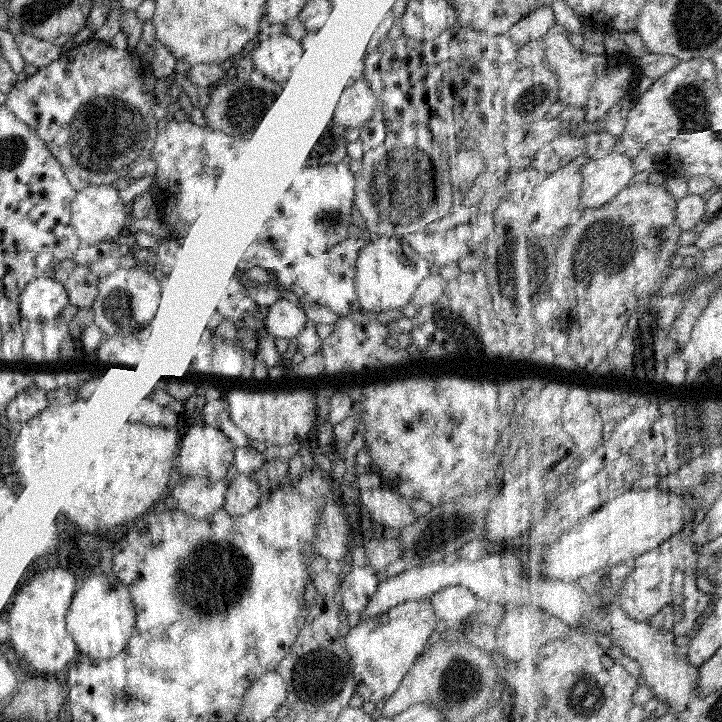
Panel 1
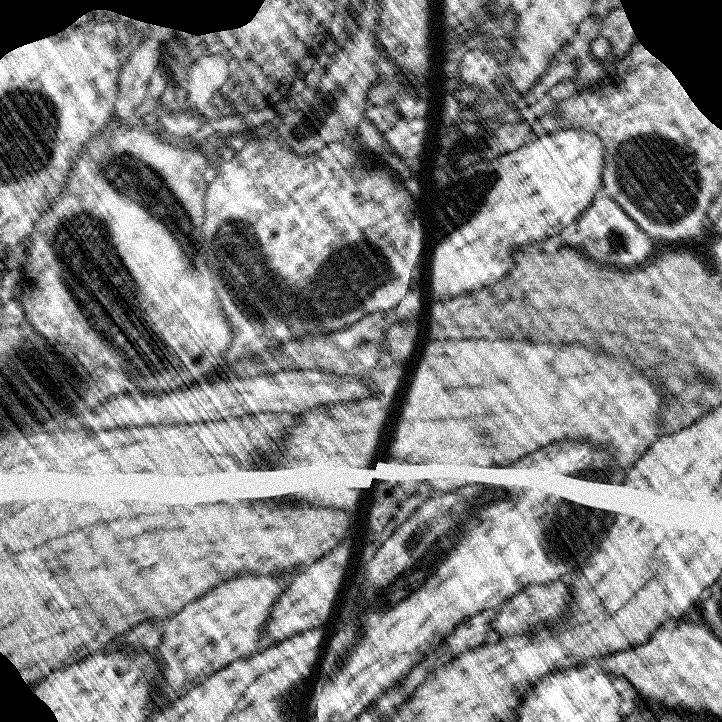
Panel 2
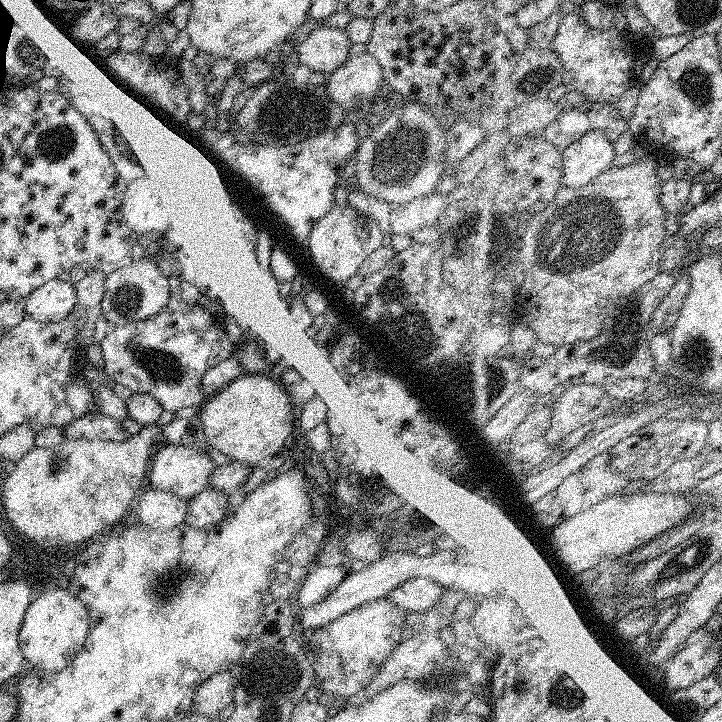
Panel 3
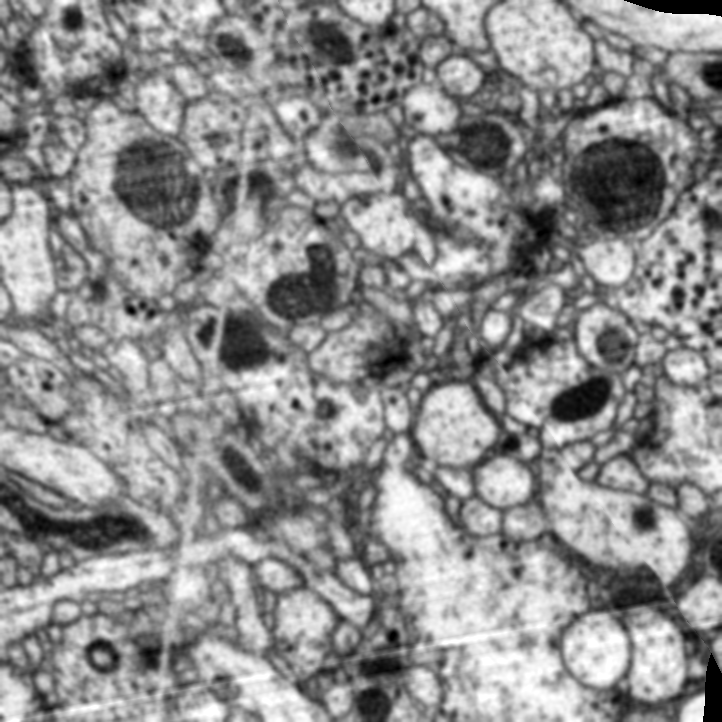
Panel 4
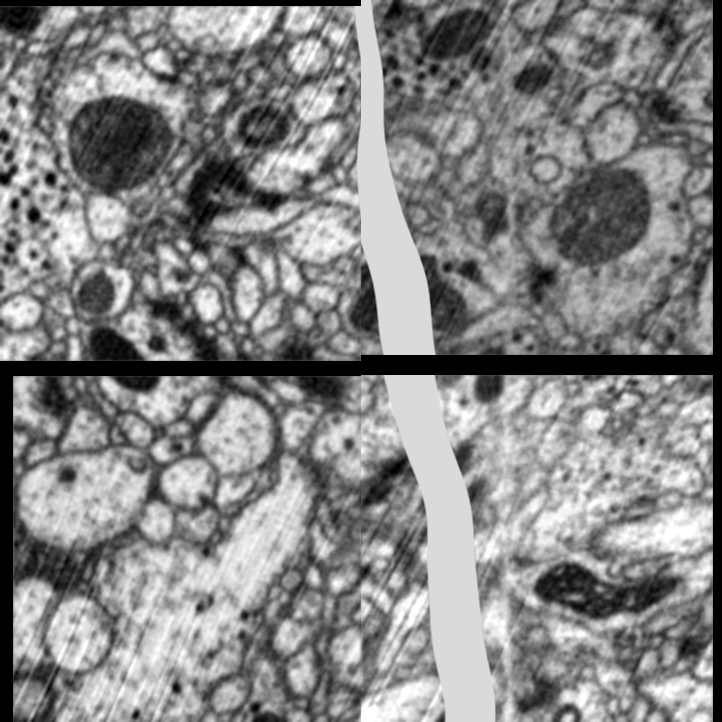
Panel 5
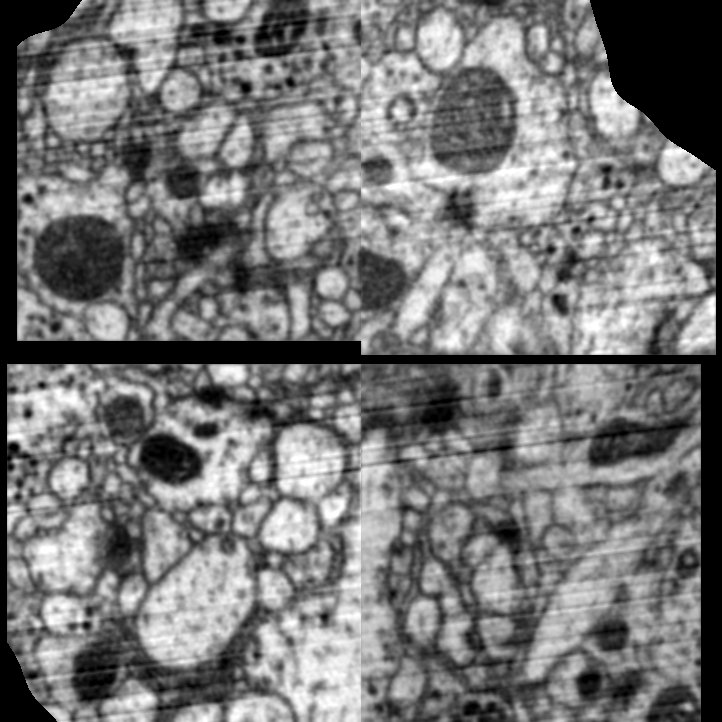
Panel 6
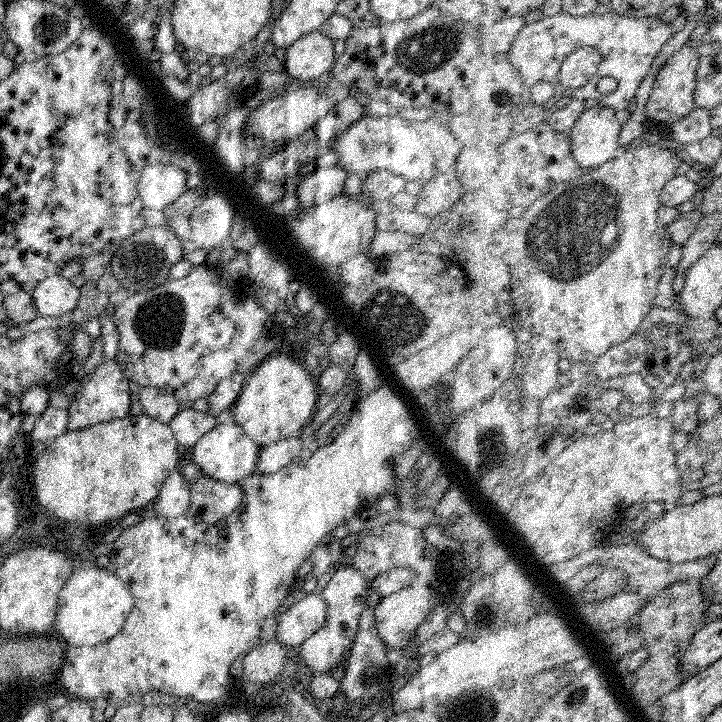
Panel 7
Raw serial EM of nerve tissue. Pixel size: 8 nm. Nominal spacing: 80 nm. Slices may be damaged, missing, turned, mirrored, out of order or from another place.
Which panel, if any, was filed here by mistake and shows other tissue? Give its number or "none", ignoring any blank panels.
2

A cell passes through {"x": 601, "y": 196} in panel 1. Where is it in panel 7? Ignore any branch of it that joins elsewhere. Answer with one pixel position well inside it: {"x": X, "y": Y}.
{"x": 596, "y": 139}

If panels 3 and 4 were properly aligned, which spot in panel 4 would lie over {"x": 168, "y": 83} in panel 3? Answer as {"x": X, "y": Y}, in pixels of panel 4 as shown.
{"x": 595, "y": 120}

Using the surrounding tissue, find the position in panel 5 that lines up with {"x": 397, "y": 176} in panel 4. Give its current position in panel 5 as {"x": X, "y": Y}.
{"x": 345, "y": 170}

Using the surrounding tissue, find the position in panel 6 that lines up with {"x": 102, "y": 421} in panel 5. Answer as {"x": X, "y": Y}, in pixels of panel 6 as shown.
{"x": 177, "y": 529}

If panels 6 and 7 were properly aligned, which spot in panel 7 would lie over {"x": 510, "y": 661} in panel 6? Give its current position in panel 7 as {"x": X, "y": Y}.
{"x": 364, "y": 695}

